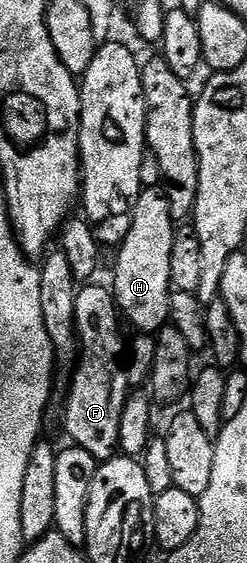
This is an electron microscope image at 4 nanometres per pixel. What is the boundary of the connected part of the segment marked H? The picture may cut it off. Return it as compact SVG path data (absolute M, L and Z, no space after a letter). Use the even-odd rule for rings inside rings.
M140 189L131 211L131 227L118 247L115 258L115 304L124 319L128 318L136 331L154 335L170 319L170 298L173 291L169 260L175 239L176 223L171 221L169 204L162 189Z

